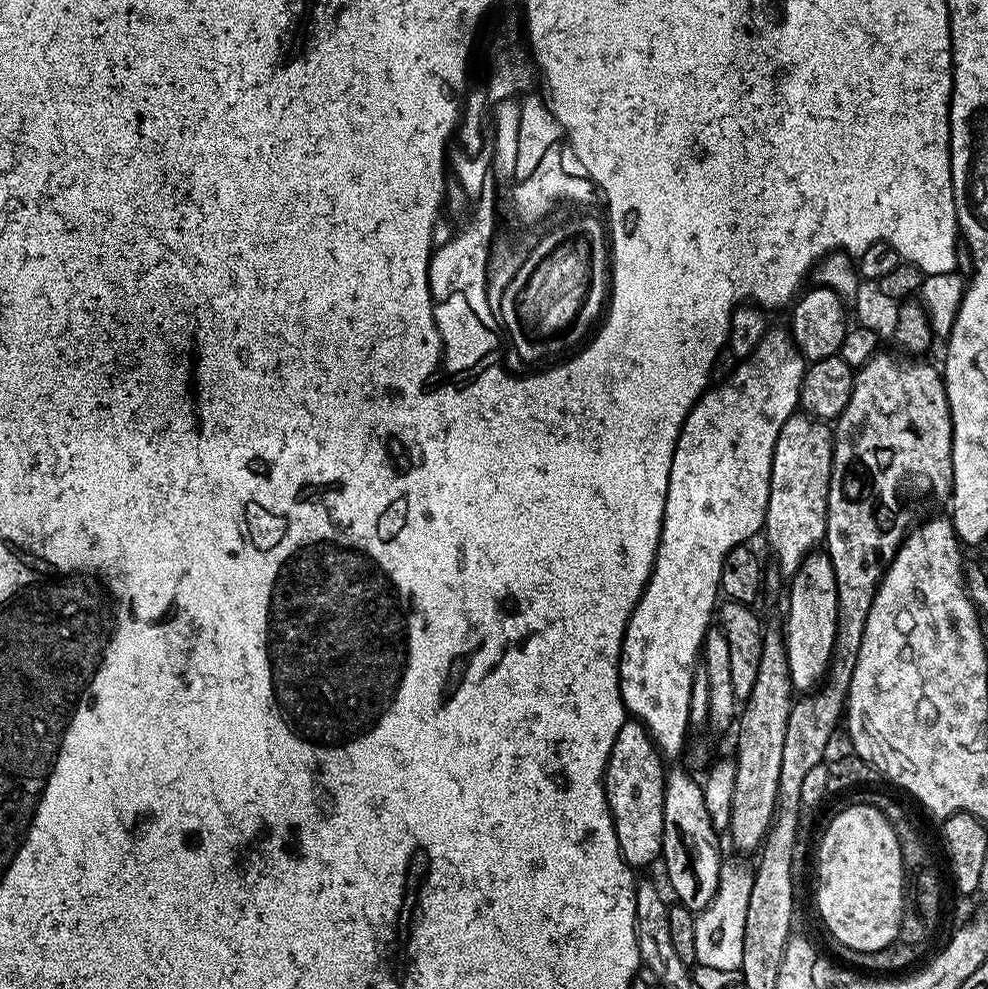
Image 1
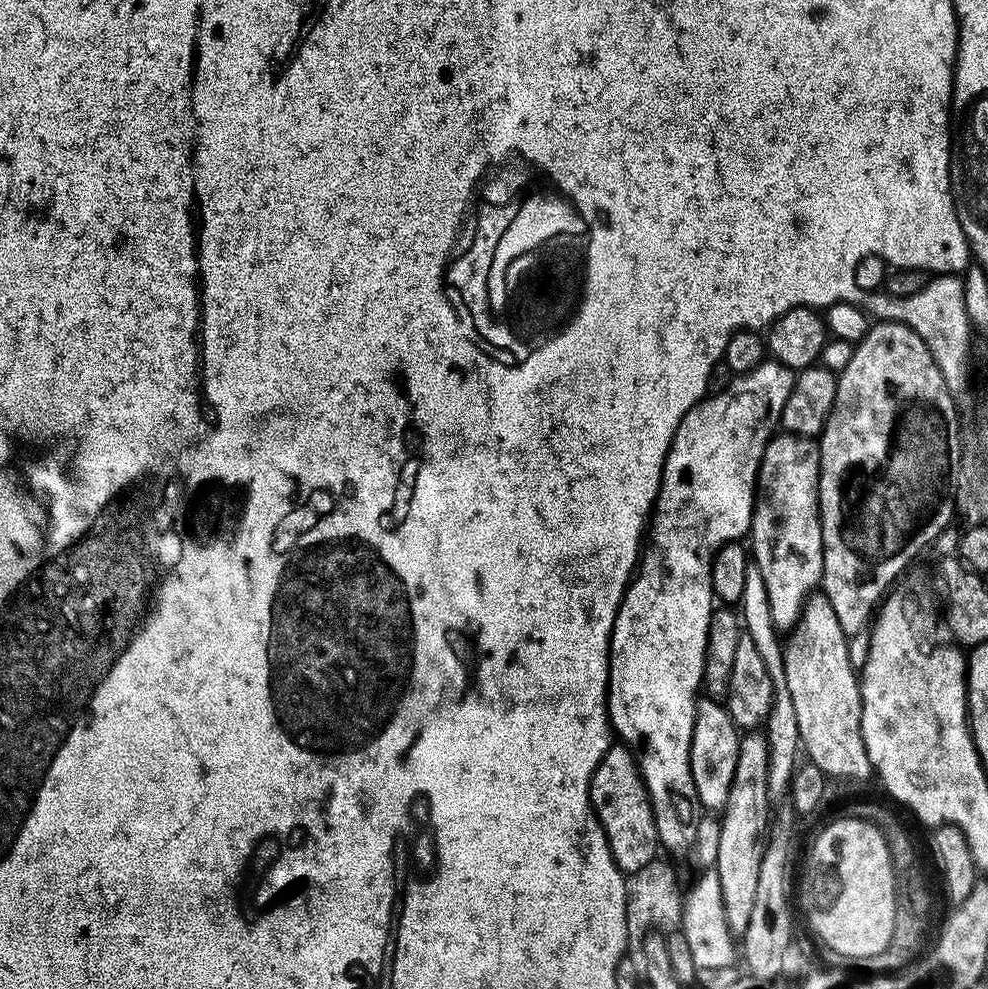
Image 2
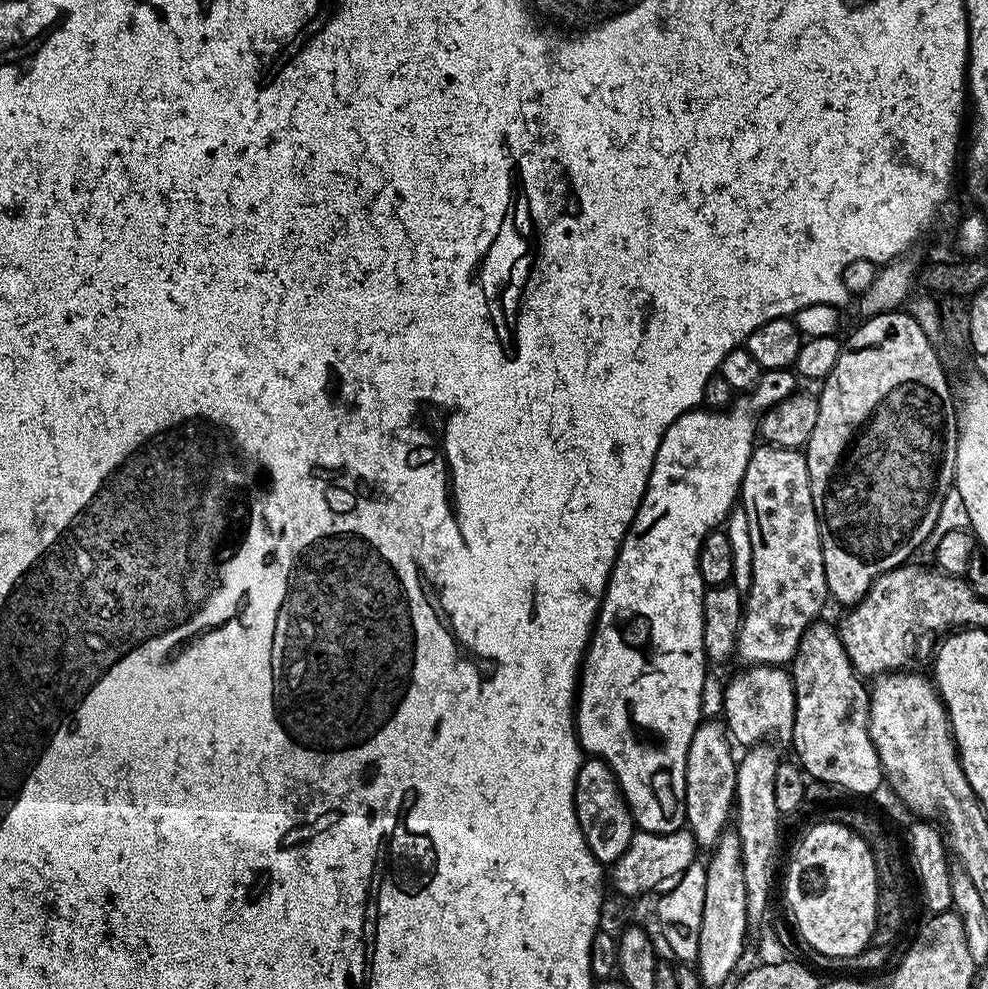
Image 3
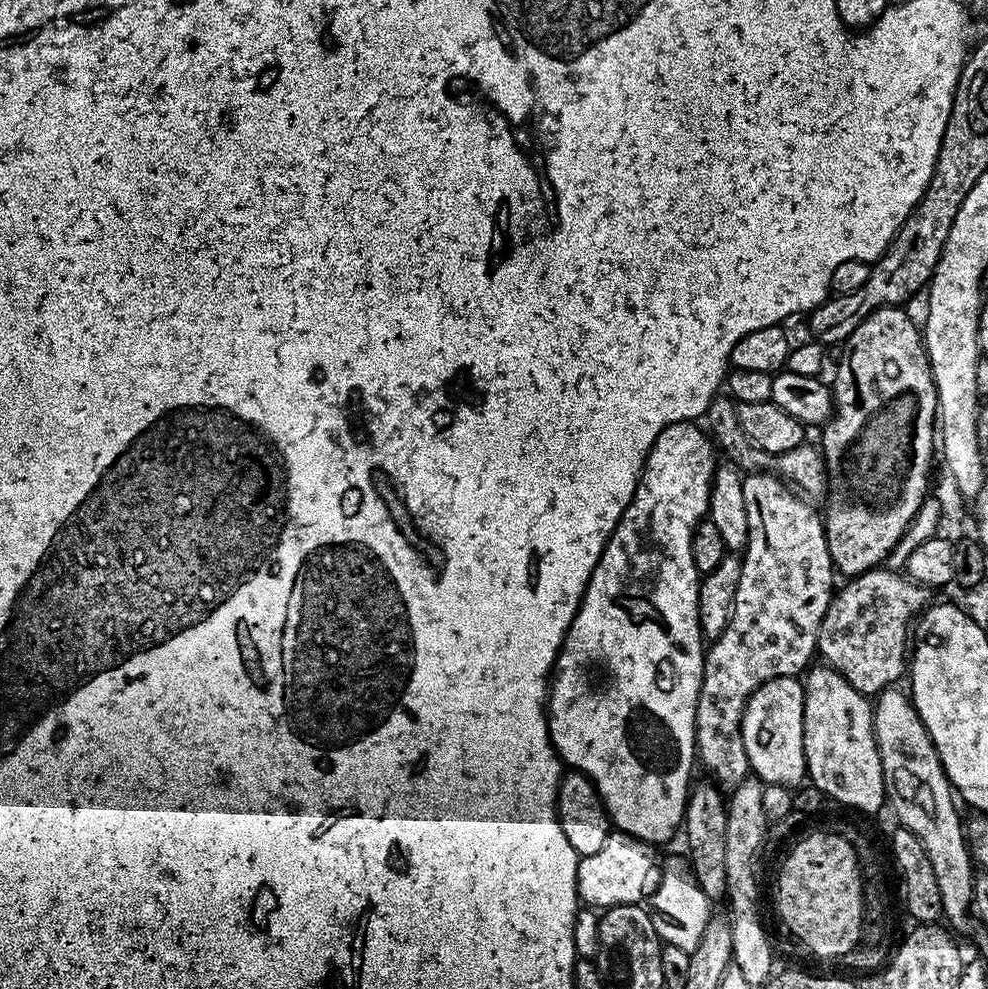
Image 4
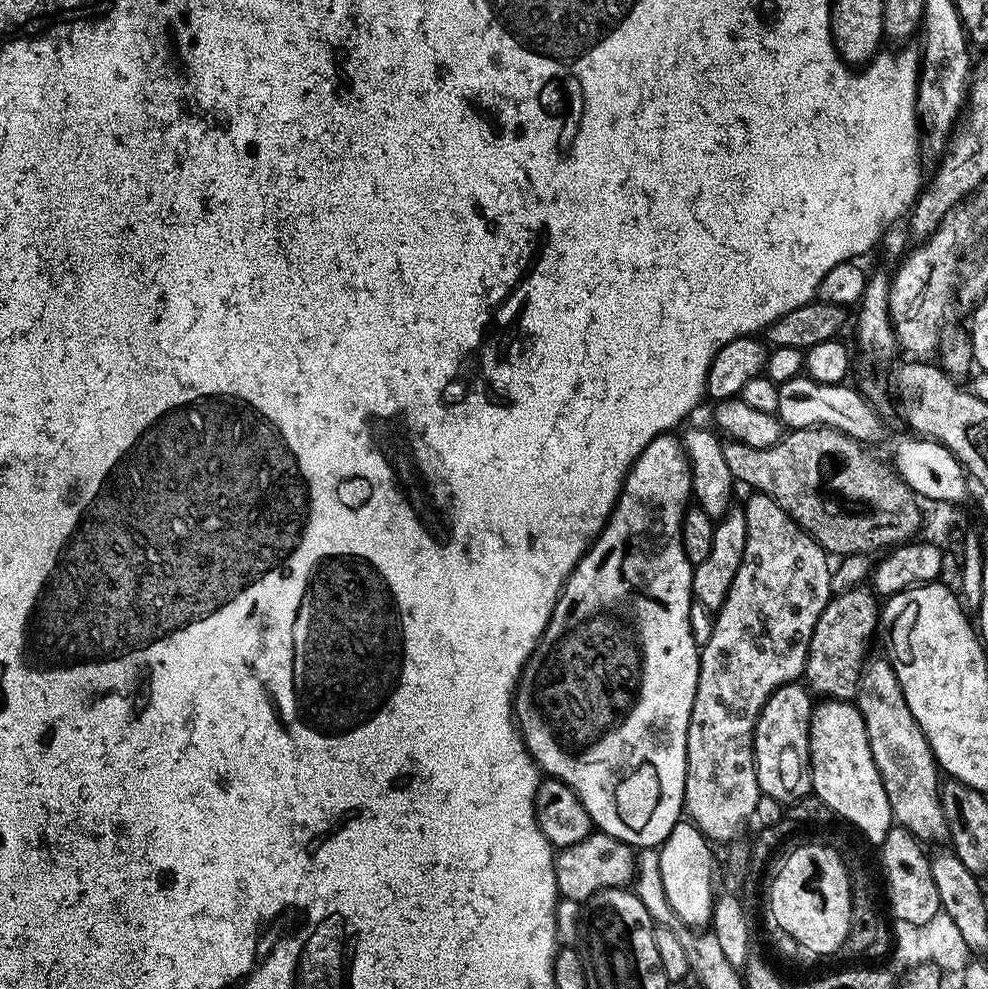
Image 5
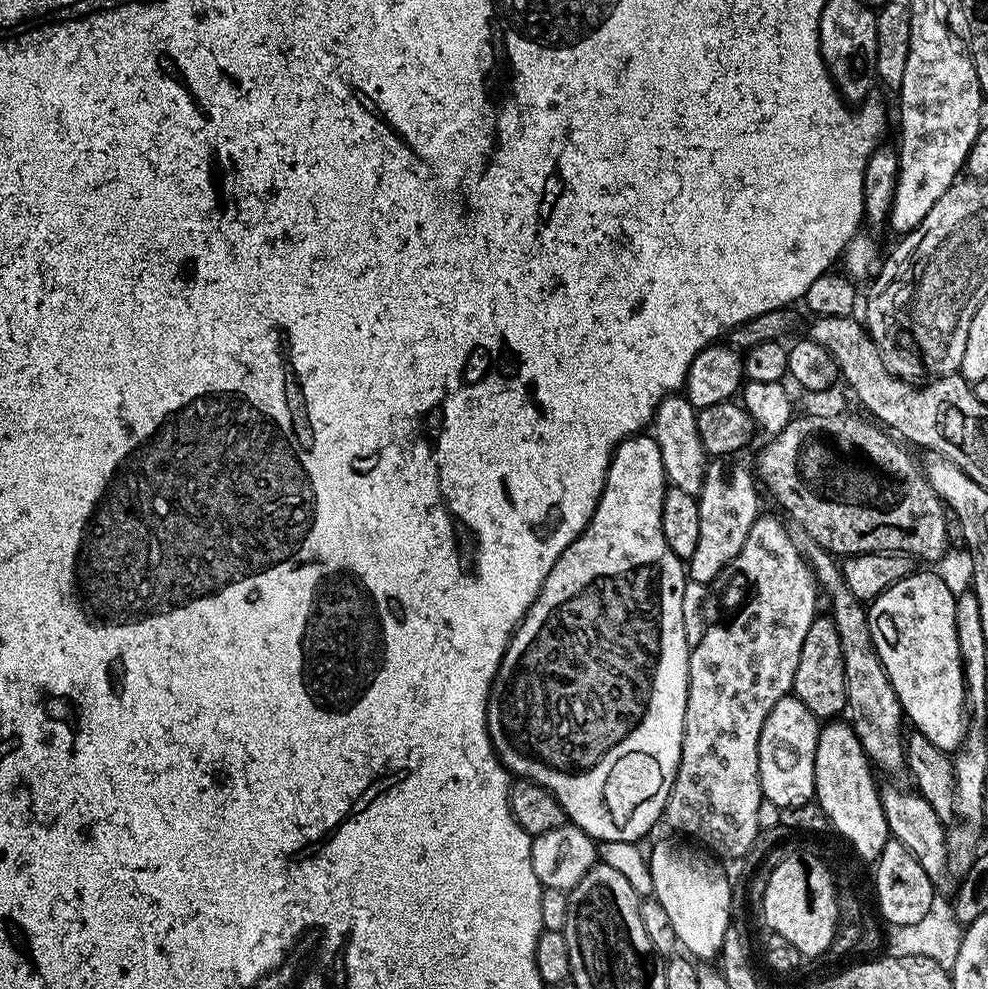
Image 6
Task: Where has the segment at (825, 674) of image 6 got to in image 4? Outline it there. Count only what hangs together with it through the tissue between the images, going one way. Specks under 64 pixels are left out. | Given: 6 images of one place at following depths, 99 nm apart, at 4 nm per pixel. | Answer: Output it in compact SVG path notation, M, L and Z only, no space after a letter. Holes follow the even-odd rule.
M885 566L871 568L869 572L864 572L860 576L853 576L847 581L848 585L844 589L837 591L832 597L830 606L822 618L820 633L816 639L818 656L827 667L832 668L854 690L858 690L862 695L872 698L877 695L878 690L883 690L897 683L900 676L900 667L905 667L906 652L904 647L910 644L910 628L908 623L915 621L917 617L925 611L929 603L929 589L922 584L909 579L907 575L899 571L892 571Z

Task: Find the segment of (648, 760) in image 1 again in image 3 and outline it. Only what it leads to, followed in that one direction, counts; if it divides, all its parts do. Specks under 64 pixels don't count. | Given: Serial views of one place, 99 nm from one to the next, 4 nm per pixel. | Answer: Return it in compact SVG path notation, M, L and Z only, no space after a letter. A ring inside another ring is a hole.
M588 758L581 763L580 772L576 775L576 810L580 818L580 829L601 865L612 866L630 846L634 833L632 810L624 800L624 794L616 782L616 775L607 764Z

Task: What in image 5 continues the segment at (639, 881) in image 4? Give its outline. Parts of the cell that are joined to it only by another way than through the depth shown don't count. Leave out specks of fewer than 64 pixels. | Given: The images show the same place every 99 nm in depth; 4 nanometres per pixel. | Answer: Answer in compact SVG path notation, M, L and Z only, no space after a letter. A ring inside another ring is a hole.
M595 831L582 842L561 849L556 856L555 876L561 897L586 902L603 888L625 887L635 875L636 856L631 845Z

